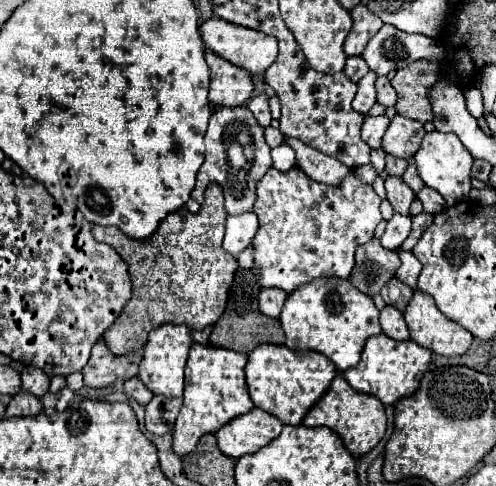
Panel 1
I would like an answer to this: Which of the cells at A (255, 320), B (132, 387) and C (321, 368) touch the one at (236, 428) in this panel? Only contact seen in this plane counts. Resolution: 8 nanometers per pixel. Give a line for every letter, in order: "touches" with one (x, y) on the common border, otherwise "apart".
A: apart
B: apart
C: touches (270, 413)

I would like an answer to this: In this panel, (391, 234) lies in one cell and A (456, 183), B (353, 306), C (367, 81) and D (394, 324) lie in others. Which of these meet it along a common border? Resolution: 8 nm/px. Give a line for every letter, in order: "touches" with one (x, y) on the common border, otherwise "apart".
A: apart
B: apart
C: apart
D: apart

